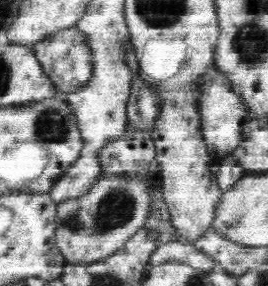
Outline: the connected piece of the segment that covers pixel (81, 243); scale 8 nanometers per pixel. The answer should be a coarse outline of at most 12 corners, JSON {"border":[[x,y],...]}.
{"border":[[102,176],[57,204],[68,264],[117,253],[148,217],[146,182]]}

